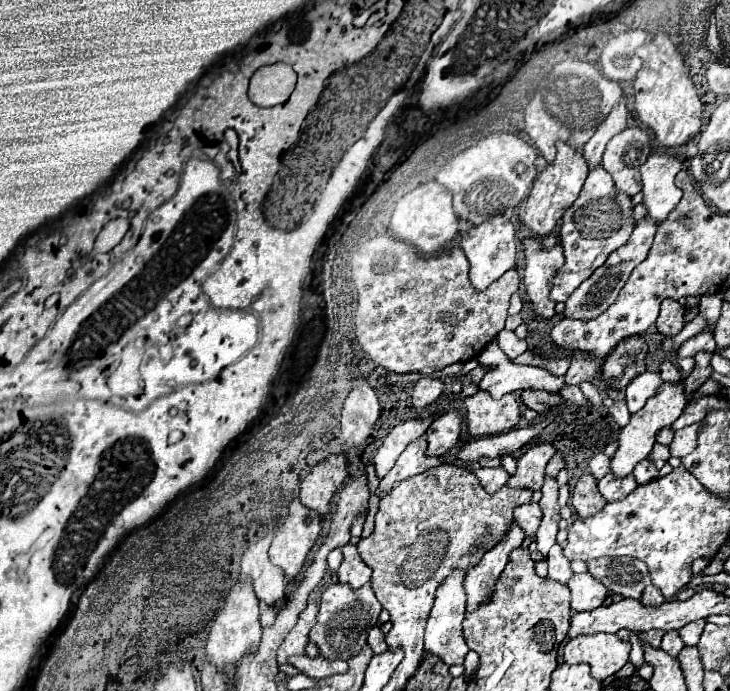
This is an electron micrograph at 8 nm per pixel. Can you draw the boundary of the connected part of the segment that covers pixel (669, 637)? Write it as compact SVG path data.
M670 630L670 632L664 634L660 648L662 648L664 652L668 652L670 656L678 658L678 652L684 648L684 642L682 642L682 638L680 638L680 634L678 634L676 630Z

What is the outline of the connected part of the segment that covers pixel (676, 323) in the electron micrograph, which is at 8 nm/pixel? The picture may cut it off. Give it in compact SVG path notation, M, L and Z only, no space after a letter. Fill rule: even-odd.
M670 298L662 300L660 316L656 320L658 332L664 336L676 336L684 328L684 312L686 308L680 302L670 300Z

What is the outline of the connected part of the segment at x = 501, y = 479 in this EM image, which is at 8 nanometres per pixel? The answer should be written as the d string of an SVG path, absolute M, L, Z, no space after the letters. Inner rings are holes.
M502 466L500 468L476 468L474 474L482 482L484 490L490 494L494 494L494 492L498 492L498 488L506 486L508 478L510 478L510 474Z

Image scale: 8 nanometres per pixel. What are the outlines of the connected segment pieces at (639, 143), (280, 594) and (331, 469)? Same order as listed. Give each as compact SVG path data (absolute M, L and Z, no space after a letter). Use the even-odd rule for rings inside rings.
M626 128L608 142L602 168L606 168L606 172L614 178L616 192L624 192L628 196L640 192L638 168L646 162L650 152L650 136L642 128Z
M272 536L260 538L254 542L242 560L242 578L250 578L252 588L258 596L258 600L266 606L278 608L286 598L286 578L282 568L274 566L268 558Z
M332 454L316 464L300 486L300 502L316 510L322 520L330 514L330 500L348 476L344 454Z

